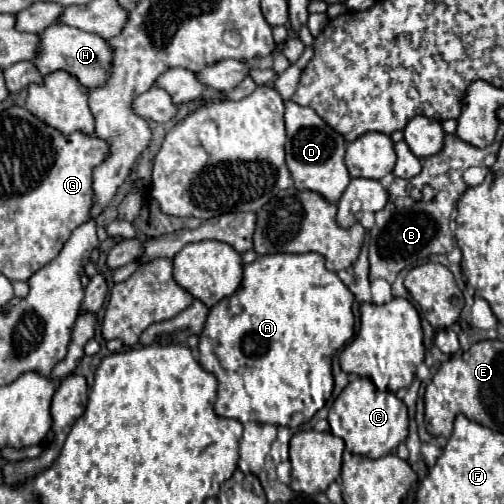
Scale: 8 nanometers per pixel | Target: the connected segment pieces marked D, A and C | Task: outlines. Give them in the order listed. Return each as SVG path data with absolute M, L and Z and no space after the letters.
M285 101L285 125L287 125L287 167L295 181L297 189L307 189L319 193L329 203L337 203L349 185L351 177L343 163L347 143L339 133L335 133L311 107L297 105L293 101Z
M275 253L275 255L257 257L253 263L245 265L243 267L243 281L241 281L239 289L229 299L225 299L219 305L209 309L209 317L207 317L205 327L199 335L199 363L205 371L213 373L217 377L217 383L219 383L215 413L219 417L231 417L231 419L237 419L241 423L257 421L257 423L271 423L271 425L277 425L277 427L297 427L297 425L309 421L325 405L325 401L333 393L331 353L323 353L323 351L337 351L355 333L355 329L353 329L355 321L353 321L351 305L353 305L353 293L349 293L349 289L341 283L337 273L325 269L325 259L319 253L303 253L303 255Z
M355 377L335 399L329 410L328 422L331 432L345 442L345 449L371 459L385 457L407 439L409 417L401 399L389 391L377 391L367 377Z

